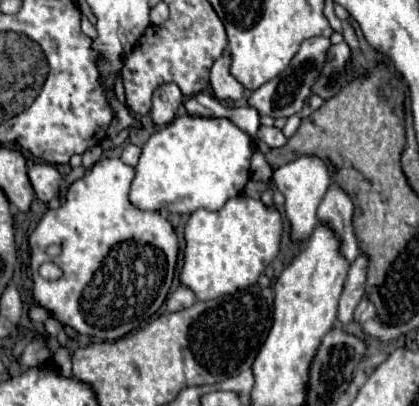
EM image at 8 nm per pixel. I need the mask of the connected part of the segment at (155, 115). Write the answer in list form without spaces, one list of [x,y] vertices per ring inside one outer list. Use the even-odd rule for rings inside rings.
[[[168,82],[168,84],[162,84],[154,90],[154,96],[152,96],[152,120],[154,124],[162,126],[162,124],[168,124],[174,116],[176,116],[176,110],[180,108],[184,96],[180,92],[180,88],[174,84],[174,82]]]

